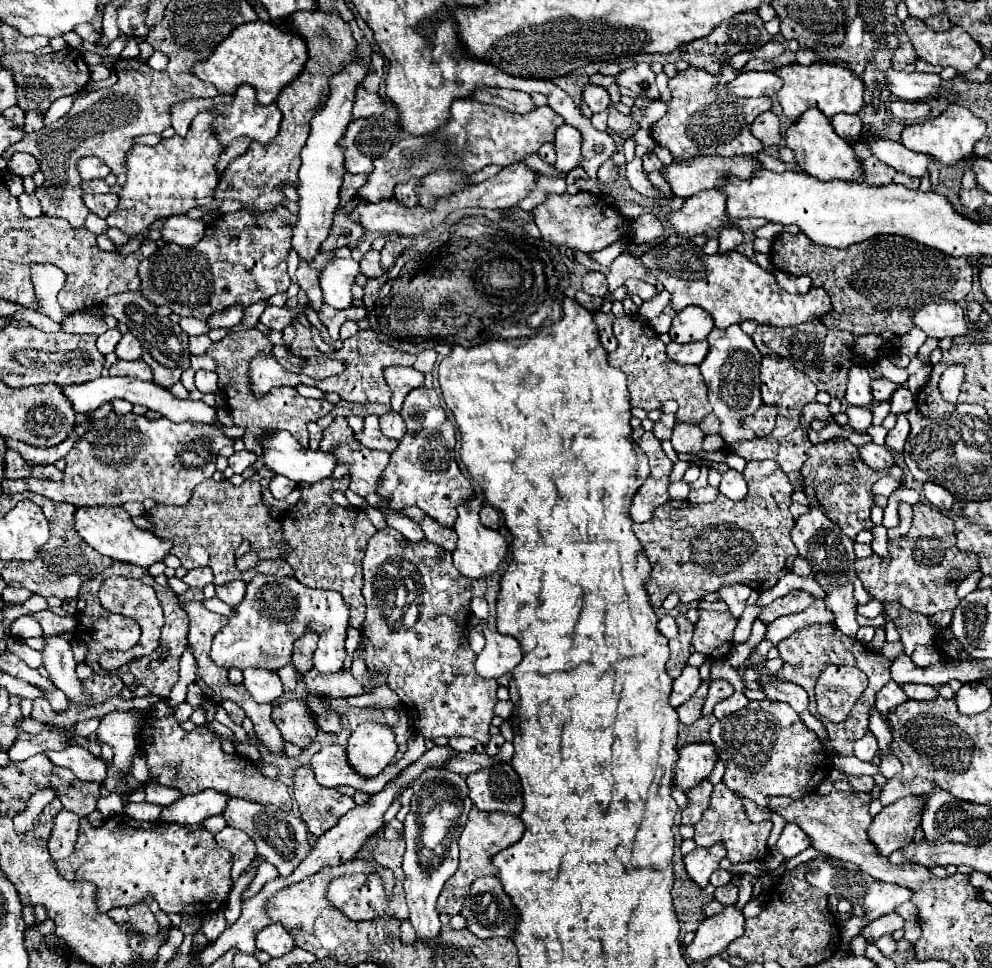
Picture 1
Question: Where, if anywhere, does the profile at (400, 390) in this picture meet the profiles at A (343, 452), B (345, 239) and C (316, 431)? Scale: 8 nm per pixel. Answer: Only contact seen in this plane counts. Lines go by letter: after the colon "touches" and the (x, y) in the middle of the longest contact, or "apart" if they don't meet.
A: apart
B: apart
C: apart

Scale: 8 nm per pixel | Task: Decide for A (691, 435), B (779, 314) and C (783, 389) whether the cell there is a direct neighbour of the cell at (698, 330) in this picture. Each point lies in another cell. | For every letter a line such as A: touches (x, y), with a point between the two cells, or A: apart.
A: apart
B: touches (702, 309)
C: apart

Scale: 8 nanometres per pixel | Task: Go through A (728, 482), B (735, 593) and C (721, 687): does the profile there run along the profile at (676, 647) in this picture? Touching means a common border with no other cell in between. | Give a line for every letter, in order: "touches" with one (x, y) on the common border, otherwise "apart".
A: apart
B: apart
C: apart

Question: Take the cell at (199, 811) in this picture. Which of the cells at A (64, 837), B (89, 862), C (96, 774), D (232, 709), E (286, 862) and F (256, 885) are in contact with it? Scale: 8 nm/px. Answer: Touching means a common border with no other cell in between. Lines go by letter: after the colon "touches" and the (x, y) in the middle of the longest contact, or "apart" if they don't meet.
A: apart
B: touches (171, 823)
C: apart
D: apart
E: touches (225, 805)
F: apart

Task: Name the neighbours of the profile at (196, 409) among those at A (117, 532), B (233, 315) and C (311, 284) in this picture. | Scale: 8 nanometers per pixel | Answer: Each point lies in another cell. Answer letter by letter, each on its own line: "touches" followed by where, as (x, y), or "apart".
A: apart
B: apart
C: apart

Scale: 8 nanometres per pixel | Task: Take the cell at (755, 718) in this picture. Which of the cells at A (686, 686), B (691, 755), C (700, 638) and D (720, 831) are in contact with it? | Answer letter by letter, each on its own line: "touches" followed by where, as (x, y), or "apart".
A: apart
B: touches (715, 749)
C: apart
D: touches (731, 790)

